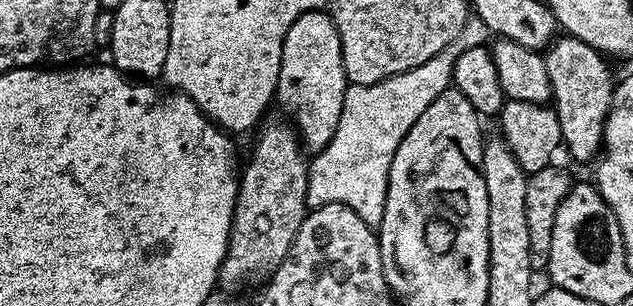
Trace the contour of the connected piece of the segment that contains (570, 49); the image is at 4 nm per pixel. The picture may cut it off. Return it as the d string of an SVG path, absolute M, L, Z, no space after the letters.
M573 35L557 38L543 52L546 73L550 73L551 102L562 129L562 147L580 163L591 164L601 154L604 142L604 123L612 108L614 78L608 68L609 60L594 50L586 41L578 41Z

